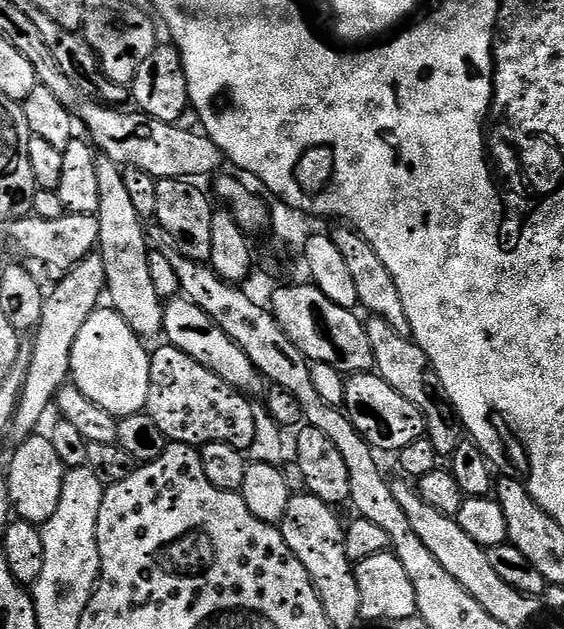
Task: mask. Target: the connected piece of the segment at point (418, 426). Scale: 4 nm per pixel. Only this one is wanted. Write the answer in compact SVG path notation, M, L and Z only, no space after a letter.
M356 373L346 382L346 401L343 405L348 419L358 433L377 452L399 453L413 441L425 438L426 421L422 409L414 401L406 401L398 389L386 385L382 376L375 373Z

